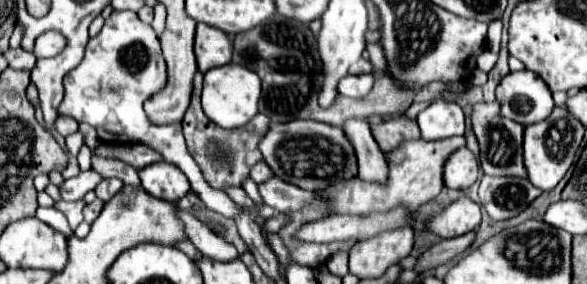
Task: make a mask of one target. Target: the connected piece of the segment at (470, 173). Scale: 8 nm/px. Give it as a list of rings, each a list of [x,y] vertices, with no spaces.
[[[466,146],[450,154],[450,158],[444,164],[444,184],[448,188],[466,190],[476,182],[476,178],[478,178],[478,160]]]

